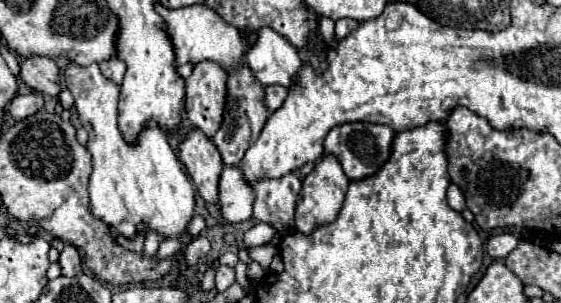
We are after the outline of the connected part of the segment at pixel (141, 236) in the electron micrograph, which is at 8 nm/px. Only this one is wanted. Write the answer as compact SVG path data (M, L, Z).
M138 224L138 229L140 230L140 232L132 240L128 240L122 235L118 235L115 239L116 243L129 251L137 253L141 252L143 250L147 234L146 226L144 226L144 224Z

